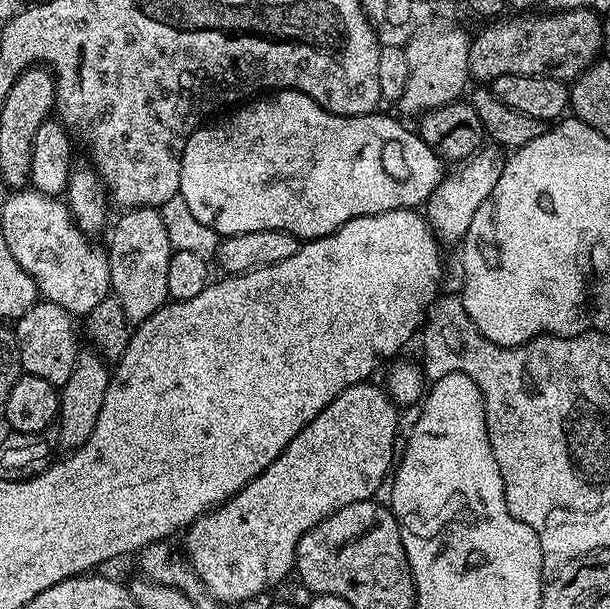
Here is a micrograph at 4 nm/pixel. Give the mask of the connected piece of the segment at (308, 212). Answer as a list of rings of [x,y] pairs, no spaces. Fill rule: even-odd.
[[[277,90],[266,96],[256,97],[227,113],[219,116],[224,116],[224,118],[216,117],[214,120],[199,126],[189,136],[189,140],[185,144],[185,152],[181,156],[181,180],[179,181],[178,192],[178,195],[183,197],[188,204],[189,211],[192,212],[193,216],[220,236],[244,234],[245,232],[265,232],[266,230],[284,230],[300,240],[324,238],[334,234],[337,227],[344,226],[354,218],[380,214],[390,210],[422,207],[428,196],[439,187],[439,183],[445,177],[444,163],[419,139],[418,133],[414,129],[406,130],[397,119],[390,118],[387,114],[372,112],[346,118],[321,108],[321,104],[317,104],[299,90]],[[394,170],[399,170],[399,178],[397,175],[391,174]]]

